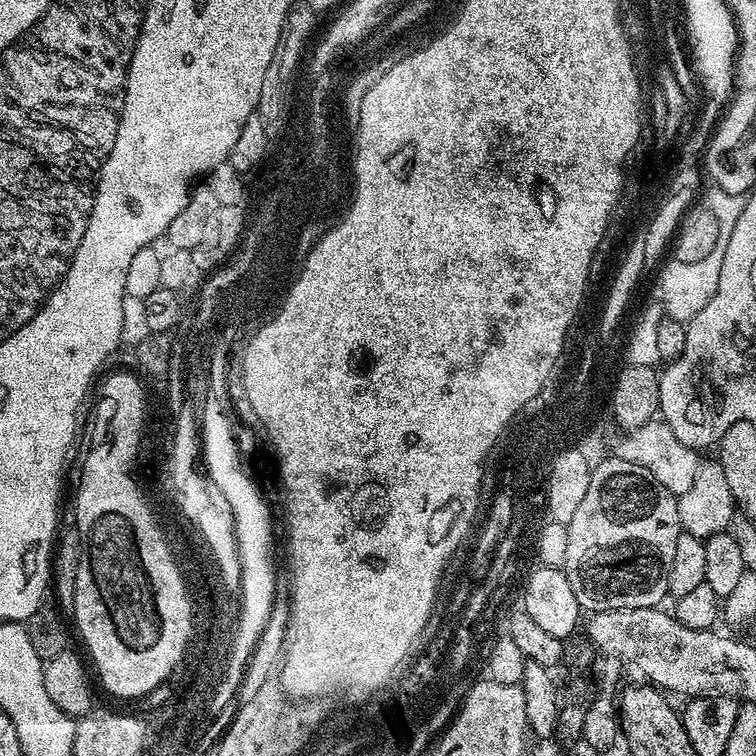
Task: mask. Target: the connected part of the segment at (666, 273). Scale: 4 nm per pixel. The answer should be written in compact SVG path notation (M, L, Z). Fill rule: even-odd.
M715 186L709 189L706 206L714 214L714 218L718 218L718 243L714 245L714 250L710 250L710 254L706 254L706 258L700 259L699 262L678 262L672 258L669 259L668 265L665 263L659 269L661 272L658 300L664 309L665 317L669 320L690 321L694 314L698 314L698 310L706 306L706 302L710 302L710 298L714 298L714 290L718 290L718 274L722 274L722 254L726 250L730 230L734 230L734 225L738 223L744 209L744 196L726 194L726 190Z

